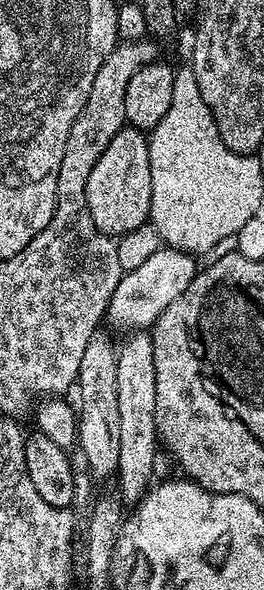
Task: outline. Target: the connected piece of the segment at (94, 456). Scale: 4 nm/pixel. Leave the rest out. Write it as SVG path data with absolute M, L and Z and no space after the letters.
M96 331L89 339L89 347L85 347L85 355L81 358L78 389L77 447L79 451L83 451L82 460L87 462L87 472L96 482L103 481L106 477L114 478L119 472L121 459L121 426L117 412L117 345L103 331Z

